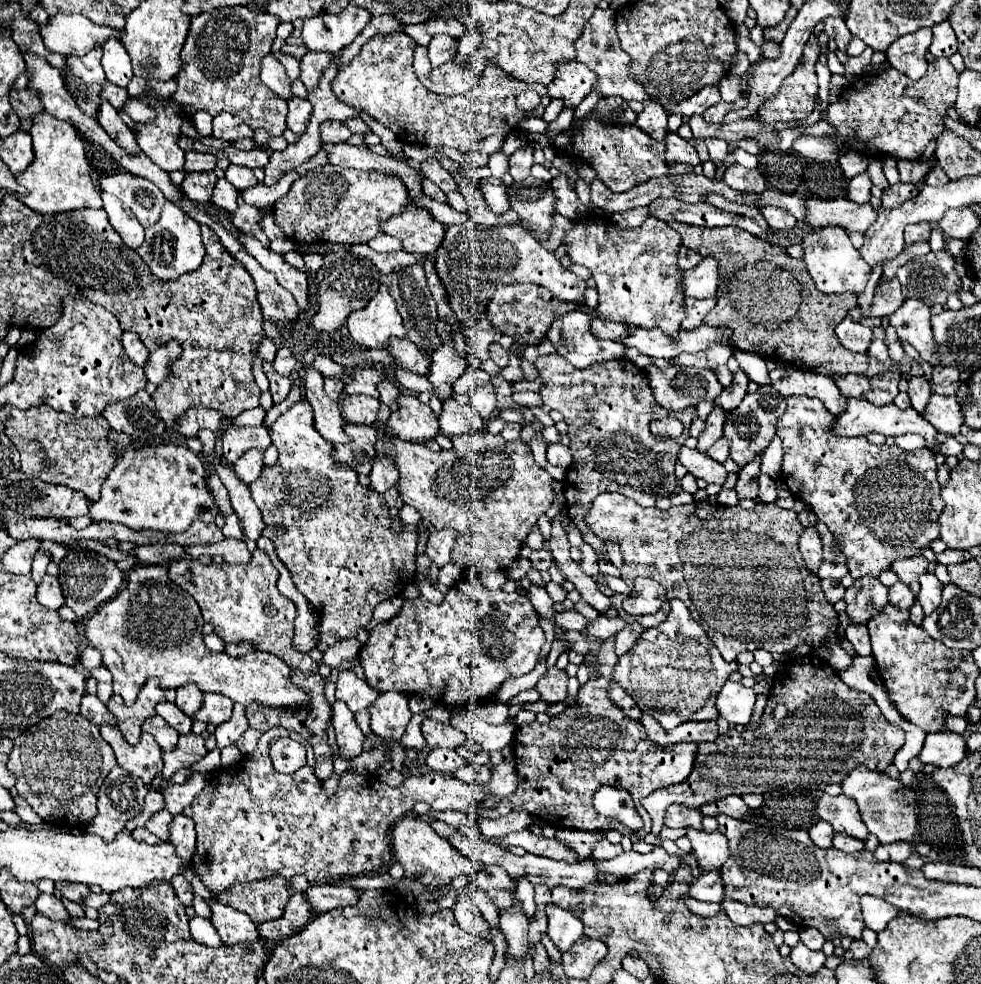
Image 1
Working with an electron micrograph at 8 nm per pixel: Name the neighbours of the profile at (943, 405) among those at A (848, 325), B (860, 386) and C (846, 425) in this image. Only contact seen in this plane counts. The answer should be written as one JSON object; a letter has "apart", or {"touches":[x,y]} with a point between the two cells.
{"A":"apart","B":"apart","C":{"touches":[930,422]}}

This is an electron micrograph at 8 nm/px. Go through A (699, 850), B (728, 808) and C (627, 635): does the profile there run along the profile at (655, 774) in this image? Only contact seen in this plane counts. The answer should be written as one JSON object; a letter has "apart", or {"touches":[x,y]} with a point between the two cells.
{"A":"apart","B":"apart","C":{"touches":[614,648]}}

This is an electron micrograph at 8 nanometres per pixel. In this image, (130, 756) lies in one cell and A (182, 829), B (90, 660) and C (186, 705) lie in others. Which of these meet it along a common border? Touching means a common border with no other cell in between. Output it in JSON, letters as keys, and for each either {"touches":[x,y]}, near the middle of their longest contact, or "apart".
{"A":"apart","B":"apart","C":"apart"}

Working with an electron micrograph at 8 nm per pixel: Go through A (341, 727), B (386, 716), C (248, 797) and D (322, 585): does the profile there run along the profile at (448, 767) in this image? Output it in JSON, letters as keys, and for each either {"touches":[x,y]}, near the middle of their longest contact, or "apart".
{"A":"apart","B":"apart","C":{"touches":[440,772]},"D":"apart"}

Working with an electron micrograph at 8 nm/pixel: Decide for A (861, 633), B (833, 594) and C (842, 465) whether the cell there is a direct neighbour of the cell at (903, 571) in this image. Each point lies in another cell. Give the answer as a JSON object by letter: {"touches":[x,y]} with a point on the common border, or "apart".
{"A":"apart","B":"apart","C":{"touches":[903,559]}}

